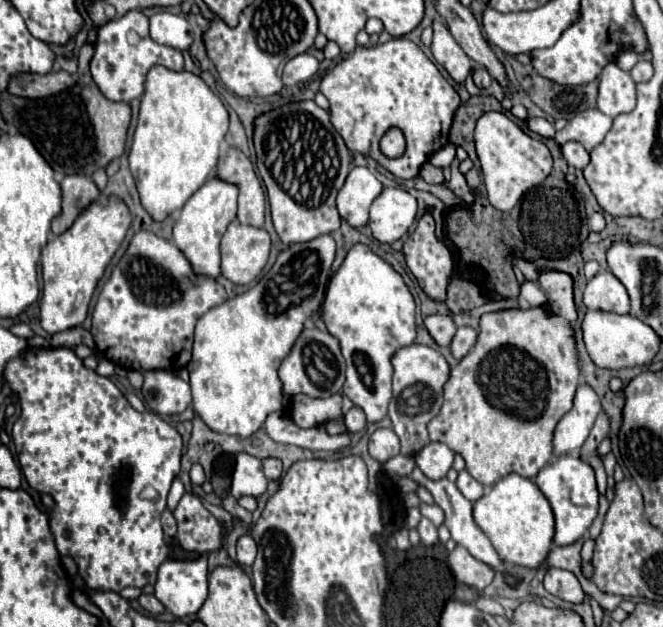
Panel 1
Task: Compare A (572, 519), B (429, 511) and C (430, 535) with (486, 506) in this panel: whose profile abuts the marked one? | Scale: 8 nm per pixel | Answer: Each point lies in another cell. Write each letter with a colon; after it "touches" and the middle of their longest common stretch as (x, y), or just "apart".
A: touches (550, 506)
B: apart
C: apart

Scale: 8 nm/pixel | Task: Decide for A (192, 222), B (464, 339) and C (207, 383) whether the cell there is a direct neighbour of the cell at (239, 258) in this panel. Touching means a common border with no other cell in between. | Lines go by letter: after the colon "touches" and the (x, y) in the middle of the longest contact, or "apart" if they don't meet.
A: touches (219, 245)
B: apart
C: touches (256, 279)

